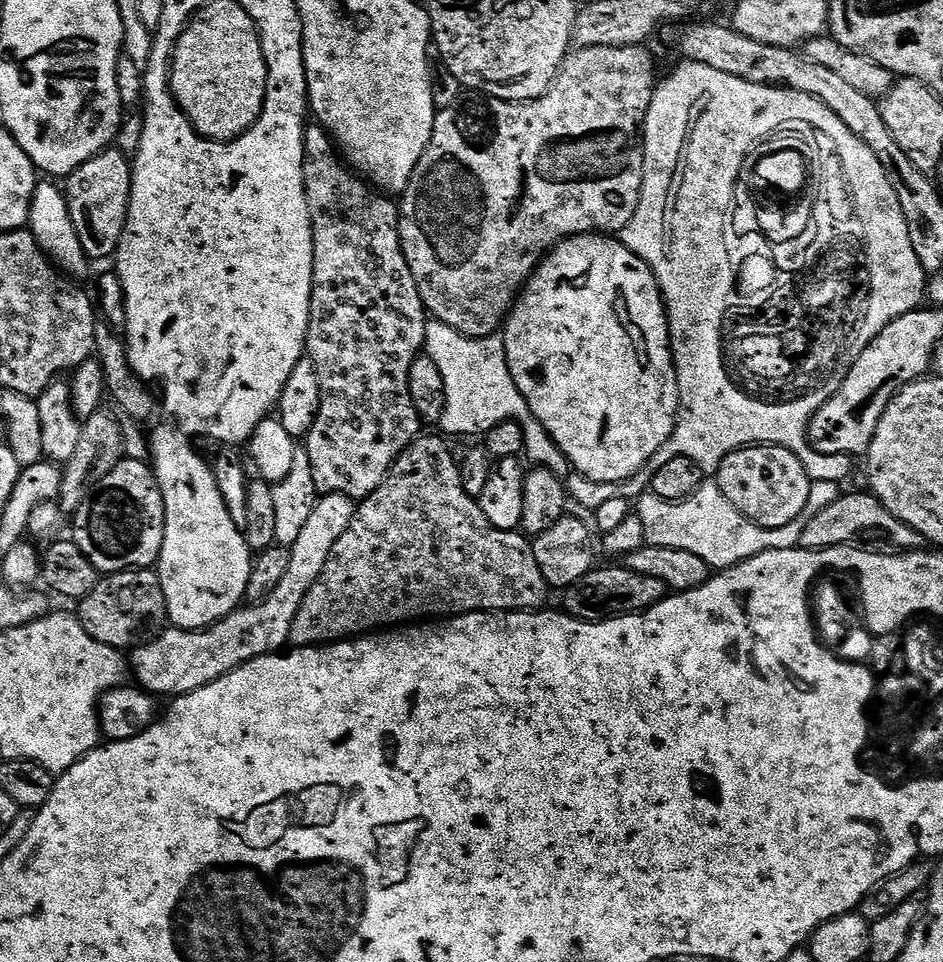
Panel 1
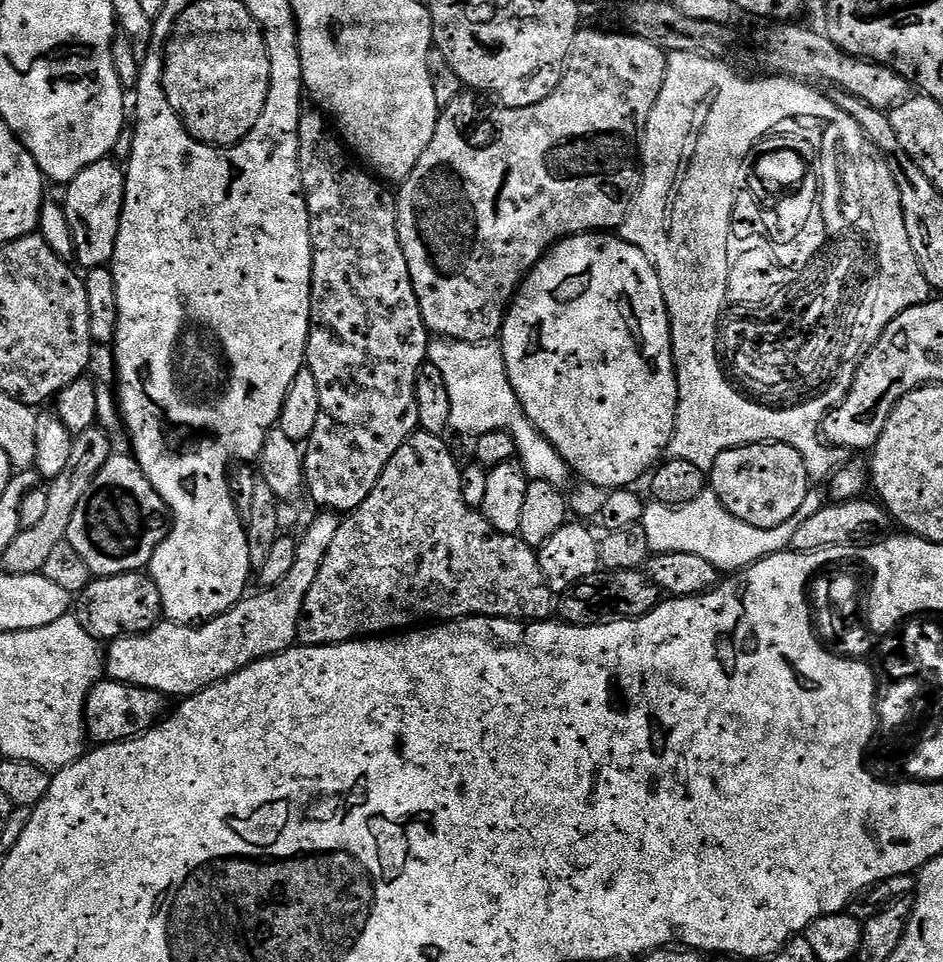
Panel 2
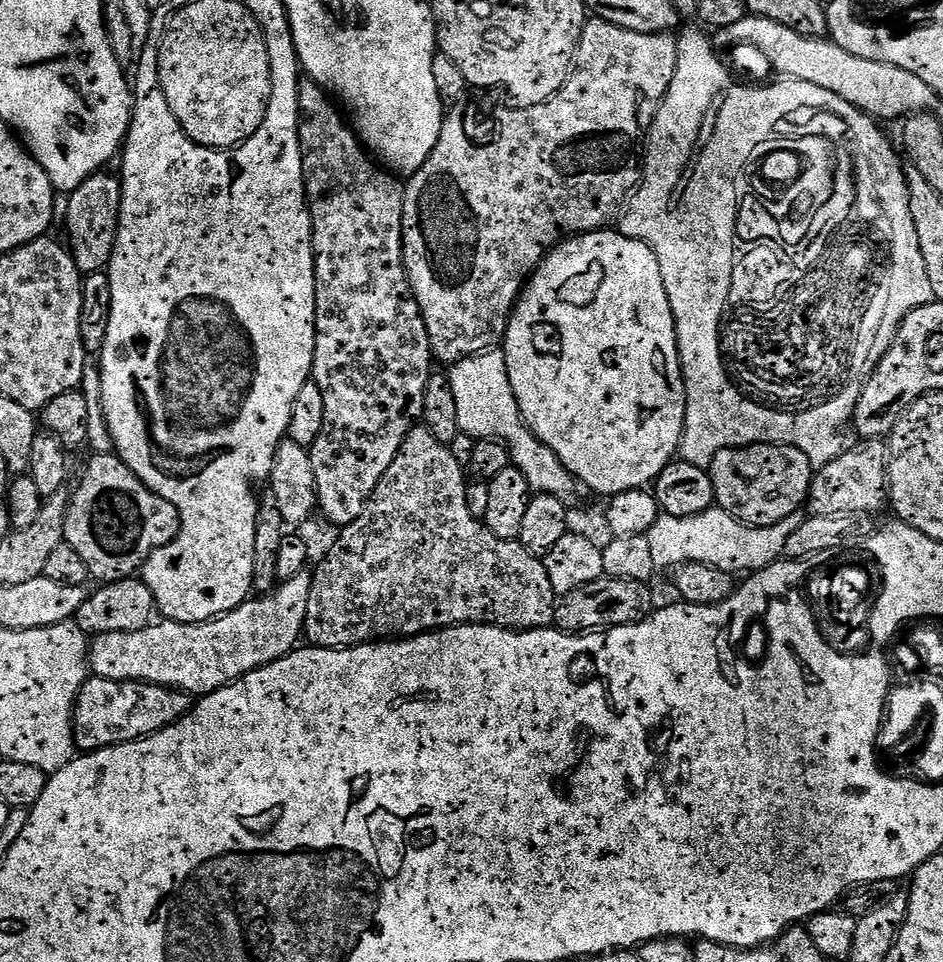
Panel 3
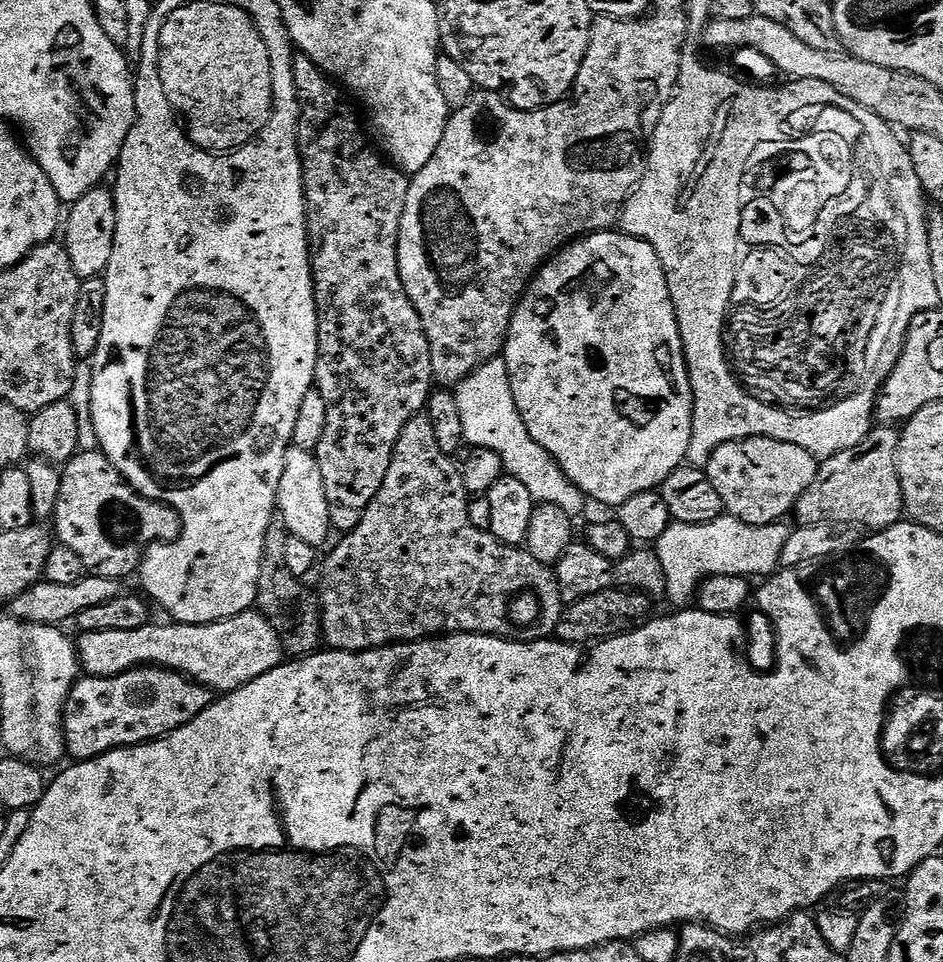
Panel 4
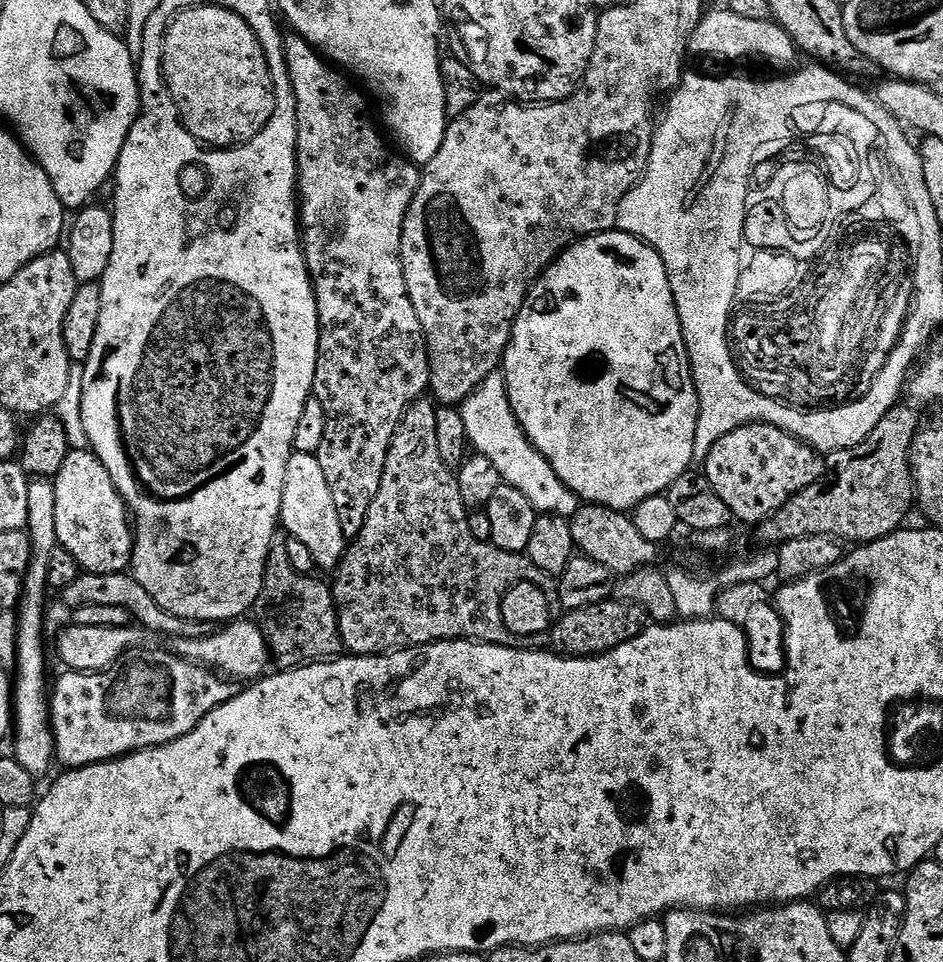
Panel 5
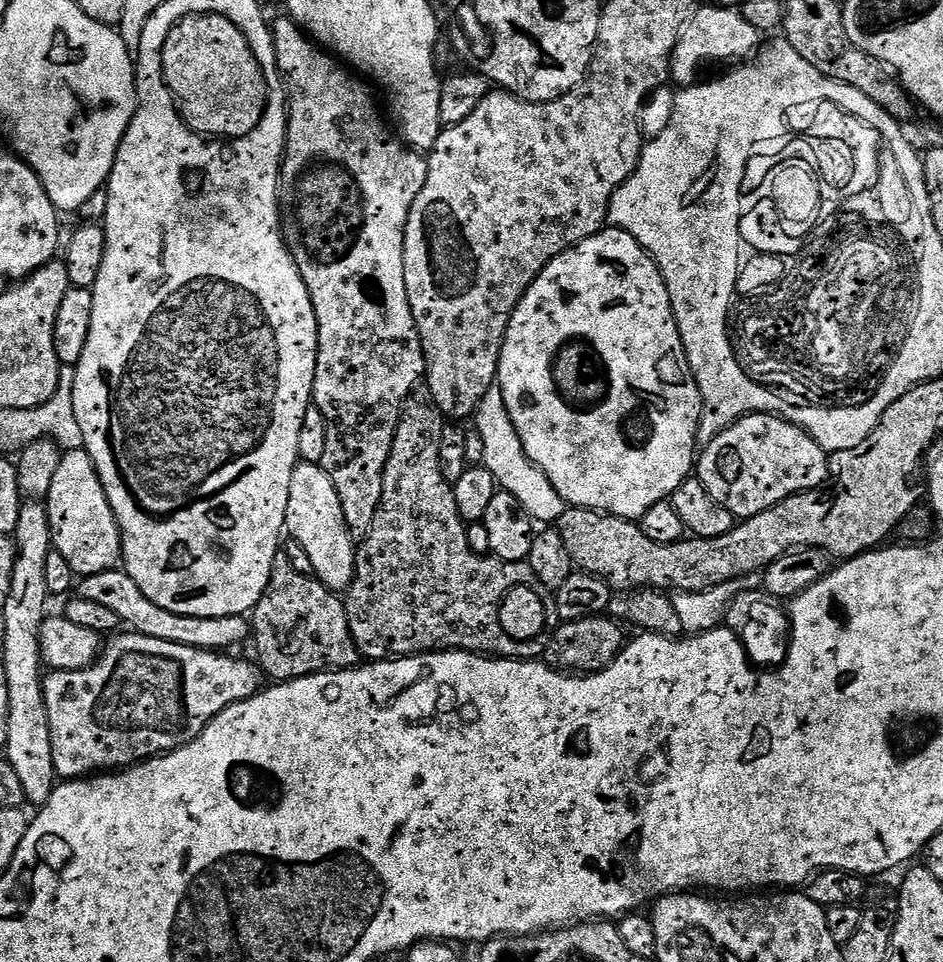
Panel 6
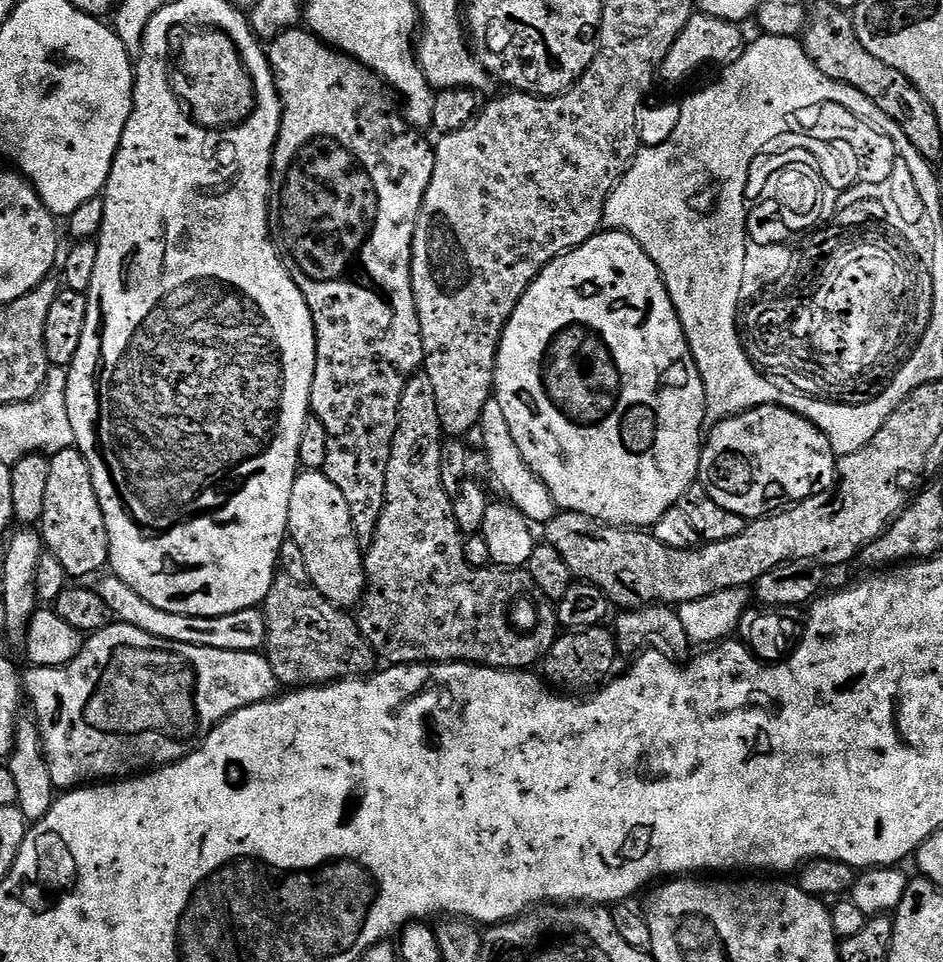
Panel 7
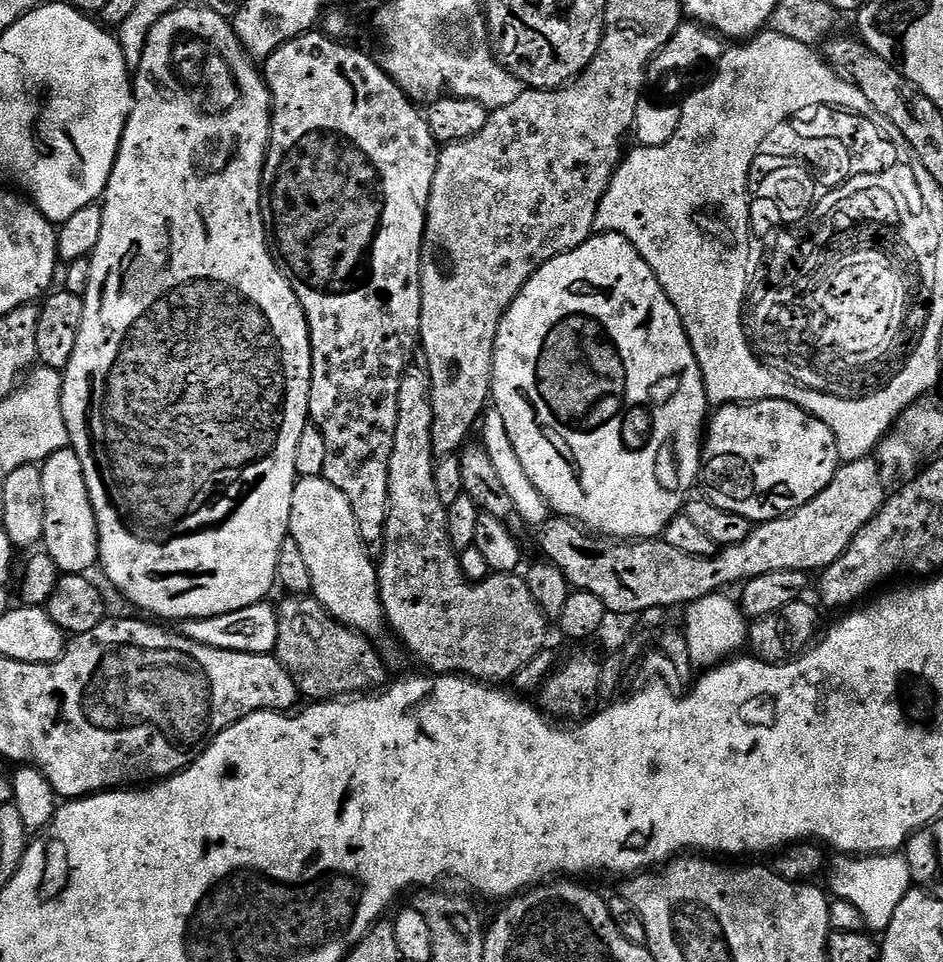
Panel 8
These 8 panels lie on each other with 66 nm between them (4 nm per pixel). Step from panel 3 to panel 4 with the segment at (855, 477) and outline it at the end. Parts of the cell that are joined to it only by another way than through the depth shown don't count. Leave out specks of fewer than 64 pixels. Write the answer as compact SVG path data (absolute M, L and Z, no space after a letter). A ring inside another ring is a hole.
M876 426L858 442L858 446L850 446L850 450L842 450L823 461L806 494L798 498L795 523L800 526L859 524L861 529L873 533L901 523L905 511L896 465L899 441L900 432L895 427Z

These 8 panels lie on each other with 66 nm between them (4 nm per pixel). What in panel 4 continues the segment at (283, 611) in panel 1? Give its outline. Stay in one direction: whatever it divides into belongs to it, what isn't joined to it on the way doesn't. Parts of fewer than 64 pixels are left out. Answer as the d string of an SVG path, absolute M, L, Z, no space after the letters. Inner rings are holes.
M249 610L213 624L149 622L138 630L80 632L75 641L76 656L81 669L89 676L117 676L132 668L155 666L180 672L196 684L223 694L238 690L285 663L282 632L280 636L267 619L271 620L263 611Z

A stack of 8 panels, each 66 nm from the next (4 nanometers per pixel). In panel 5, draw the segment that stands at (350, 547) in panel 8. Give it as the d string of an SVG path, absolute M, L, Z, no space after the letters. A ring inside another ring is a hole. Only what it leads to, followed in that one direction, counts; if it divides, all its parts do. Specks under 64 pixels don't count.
M293 451L286 466L280 523L291 539L304 543L310 549L317 569L335 570L340 567L349 541L342 534L342 522L338 522L338 510L334 507L334 497L330 495L330 482L326 482L326 474L322 474L322 466L314 454Z

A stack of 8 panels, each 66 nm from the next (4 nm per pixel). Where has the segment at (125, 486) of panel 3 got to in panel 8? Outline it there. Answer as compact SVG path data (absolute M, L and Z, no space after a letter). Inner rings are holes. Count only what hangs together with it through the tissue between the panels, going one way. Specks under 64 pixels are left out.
M69 446L50 454L43 464L39 465L42 474L42 502L46 506L46 522L44 523L43 551L54 558L54 566L58 566L61 574L66 576L83 576L97 567L100 559L100 539L98 538L98 518L94 514L94 506L90 502L90 490L86 490L86 474L82 474L82 462L78 462L78 454Z

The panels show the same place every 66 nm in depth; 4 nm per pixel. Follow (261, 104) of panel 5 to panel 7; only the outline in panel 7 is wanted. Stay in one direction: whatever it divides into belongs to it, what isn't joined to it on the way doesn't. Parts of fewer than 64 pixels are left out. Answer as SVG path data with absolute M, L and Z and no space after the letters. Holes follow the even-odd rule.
M217 28L192 30L180 48L180 69L171 73L172 89L185 109L203 128L232 128L252 113L256 105L252 75L240 57L240 51Z

